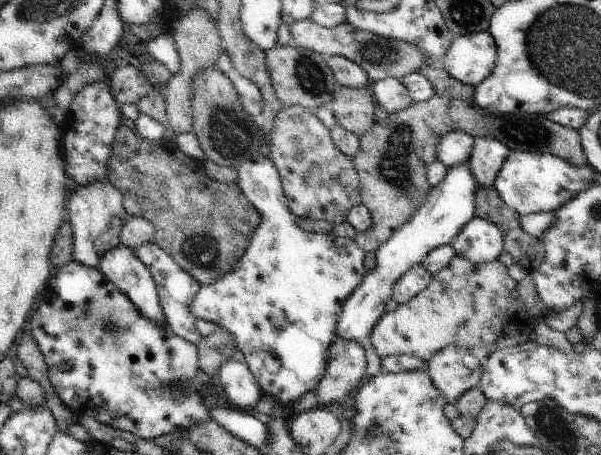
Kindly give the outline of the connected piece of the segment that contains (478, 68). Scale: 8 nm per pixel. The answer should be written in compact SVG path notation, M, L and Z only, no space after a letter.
M487 31L459 35L440 59L440 65L462 83L476 87L494 69L496 41Z

